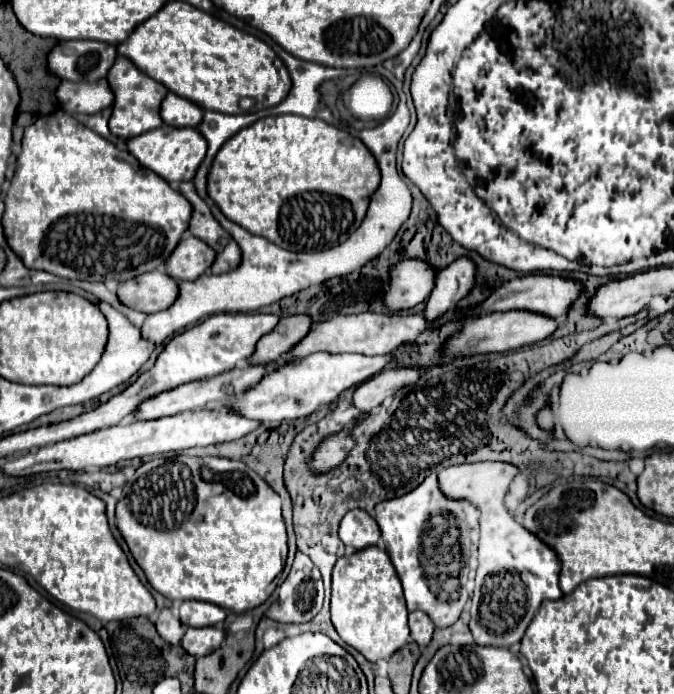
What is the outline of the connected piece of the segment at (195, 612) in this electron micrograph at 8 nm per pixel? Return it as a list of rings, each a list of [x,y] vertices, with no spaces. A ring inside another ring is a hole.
[[[184,601],[180,605],[180,621],[186,627],[210,627],[222,625],[226,619],[226,611],[218,605],[204,601]]]

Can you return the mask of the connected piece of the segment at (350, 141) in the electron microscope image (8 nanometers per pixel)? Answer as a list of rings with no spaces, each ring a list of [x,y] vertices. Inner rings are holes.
[[[276,115],[258,119],[222,145],[208,173],[208,195],[230,221],[246,231],[266,237],[282,249],[310,253],[344,243],[360,227],[380,177],[376,157],[358,137],[322,119]]]

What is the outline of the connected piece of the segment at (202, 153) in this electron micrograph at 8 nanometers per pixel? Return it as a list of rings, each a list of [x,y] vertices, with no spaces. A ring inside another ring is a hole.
[[[162,125],[154,131],[148,131],[144,135],[132,137],[128,141],[128,149],[136,155],[136,159],[148,167],[150,171],[156,171],[162,179],[166,179],[172,185],[178,185],[182,181],[192,181],[200,163],[206,157],[208,143],[202,137],[198,129],[178,129],[178,127],[168,127]]]

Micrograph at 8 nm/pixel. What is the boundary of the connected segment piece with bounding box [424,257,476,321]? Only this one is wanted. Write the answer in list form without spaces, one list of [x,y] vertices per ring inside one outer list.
[[[456,259],[452,265],[442,269],[436,277],[436,285],[428,297],[428,305],[424,313],[428,321],[436,319],[438,315],[456,309],[456,303],[472,289],[474,285],[474,263],[470,259]]]

